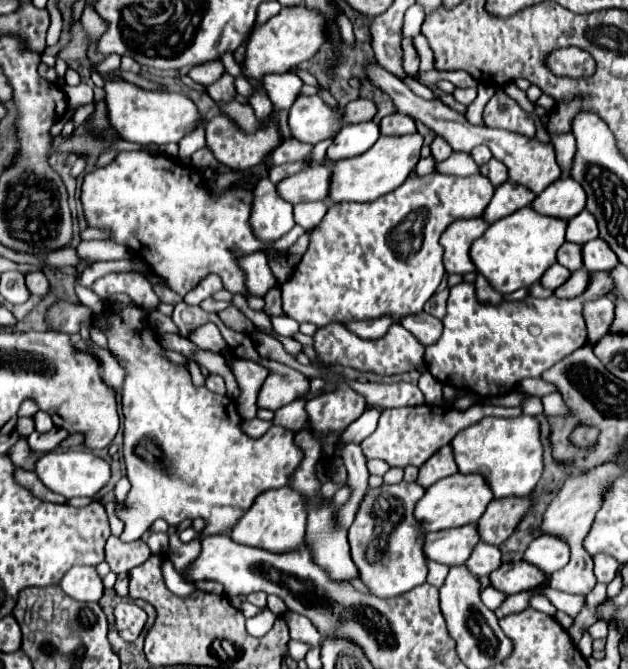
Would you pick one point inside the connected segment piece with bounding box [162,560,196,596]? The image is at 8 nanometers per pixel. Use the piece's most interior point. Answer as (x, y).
(175, 582)

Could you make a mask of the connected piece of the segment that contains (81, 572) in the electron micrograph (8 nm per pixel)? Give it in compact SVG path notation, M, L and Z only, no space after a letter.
M74 566L70 568L62 582L60 588L74 600L80 602L98 602L100 596L104 594L104 584L100 576L96 574L96 568L92 566Z

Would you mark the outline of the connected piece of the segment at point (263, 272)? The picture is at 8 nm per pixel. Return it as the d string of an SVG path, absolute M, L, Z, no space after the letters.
M262 252L246 256L246 260L242 260L242 268L246 268L248 288L254 292L254 296L264 296L276 284L276 278L266 262L266 254Z

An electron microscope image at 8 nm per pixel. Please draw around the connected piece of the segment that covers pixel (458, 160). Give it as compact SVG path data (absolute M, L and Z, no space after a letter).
M452 154L448 160L436 164L434 172L438 174L450 174L450 176L472 176L474 172L480 172L474 160L470 160L468 154Z

